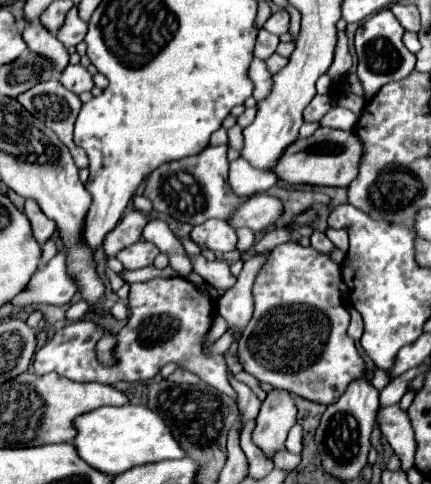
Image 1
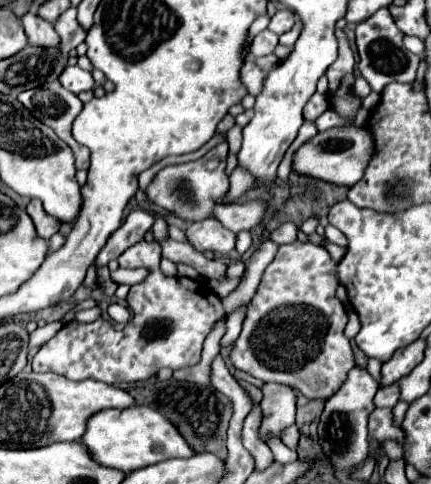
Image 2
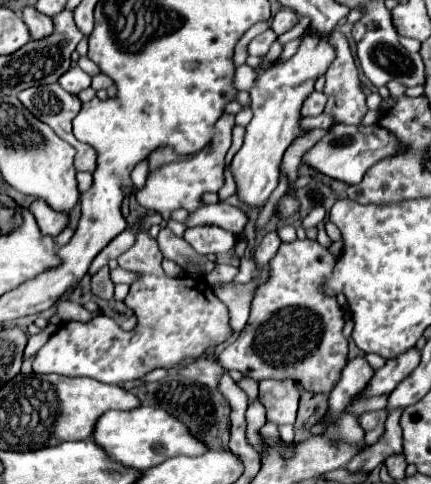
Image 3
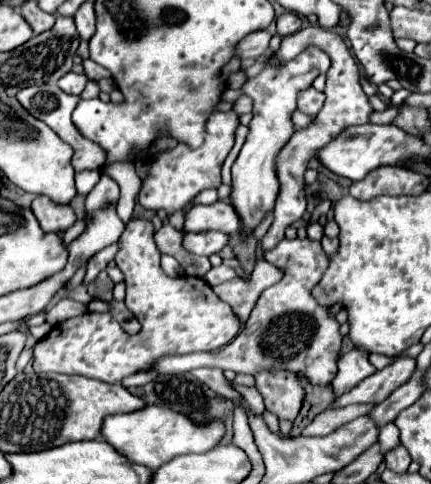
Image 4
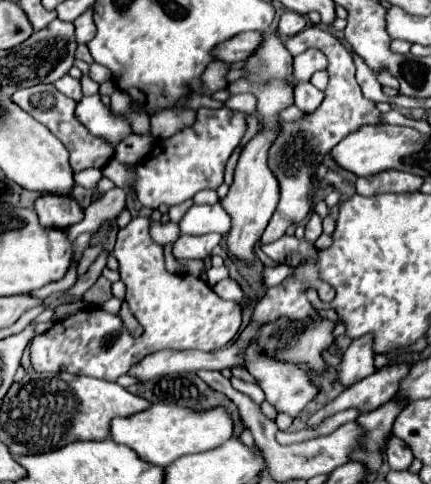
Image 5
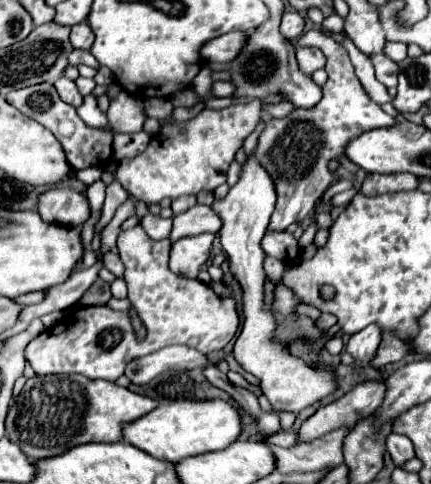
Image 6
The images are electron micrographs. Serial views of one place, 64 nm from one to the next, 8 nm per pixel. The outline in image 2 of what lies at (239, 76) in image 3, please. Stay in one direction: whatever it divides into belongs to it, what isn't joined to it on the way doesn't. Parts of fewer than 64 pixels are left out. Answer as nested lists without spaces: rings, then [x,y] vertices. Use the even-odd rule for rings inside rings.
[[[248,56],[240,68],[240,80],[242,84],[248,88],[248,94],[256,96],[262,90],[262,82],[264,82],[266,74],[252,62],[252,56]]]

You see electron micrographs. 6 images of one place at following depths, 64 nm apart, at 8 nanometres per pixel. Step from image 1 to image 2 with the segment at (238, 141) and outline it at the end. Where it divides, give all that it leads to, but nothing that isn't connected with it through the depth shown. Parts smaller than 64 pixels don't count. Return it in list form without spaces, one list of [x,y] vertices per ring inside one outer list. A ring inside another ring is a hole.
[[[232,126],[226,134],[226,140],[230,144],[230,154],[236,154],[240,150],[240,144],[242,144],[242,128],[240,126]]]

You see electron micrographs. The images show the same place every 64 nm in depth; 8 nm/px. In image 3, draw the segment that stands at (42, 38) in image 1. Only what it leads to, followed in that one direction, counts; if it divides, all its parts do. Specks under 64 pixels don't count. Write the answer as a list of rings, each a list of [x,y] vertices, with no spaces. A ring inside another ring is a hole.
[[[26,6],[22,10],[22,18],[32,34],[32,40],[40,40],[40,38],[52,34],[52,18],[46,14],[40,14],[34,6]]]

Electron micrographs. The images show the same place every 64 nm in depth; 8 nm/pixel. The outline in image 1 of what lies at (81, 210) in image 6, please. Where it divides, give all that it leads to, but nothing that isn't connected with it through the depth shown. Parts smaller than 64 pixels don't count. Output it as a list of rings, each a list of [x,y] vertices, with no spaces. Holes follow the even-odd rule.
[[[26,200],[26,208],[24,214],[28,216],[30,224],[32,224],[32,232],[36,236],[36,240],[40,240],[40,244],[44,244],[56,230],[56,224],[44,216],[44,212],[40,212],[40,206],[36,204],[36,200]]]

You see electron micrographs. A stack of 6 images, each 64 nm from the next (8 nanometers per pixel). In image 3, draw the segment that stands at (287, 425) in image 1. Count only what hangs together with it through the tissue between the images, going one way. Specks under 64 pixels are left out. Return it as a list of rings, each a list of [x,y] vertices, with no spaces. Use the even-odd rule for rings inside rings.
[[[260,380],[258,390],[270,422],[282,426],[296,420],[300,390],[294,380]]]

